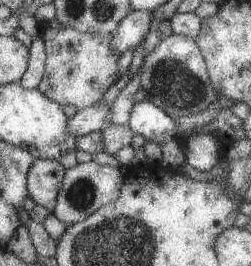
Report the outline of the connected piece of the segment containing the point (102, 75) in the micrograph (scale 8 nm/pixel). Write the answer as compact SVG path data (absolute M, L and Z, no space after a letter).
M57 18L45 23L41 33L47 42L46 76L39 86L42 92L64 105L85 109L99 103L120 79L120 53L113 49L115 33L82 32L64 26Z

